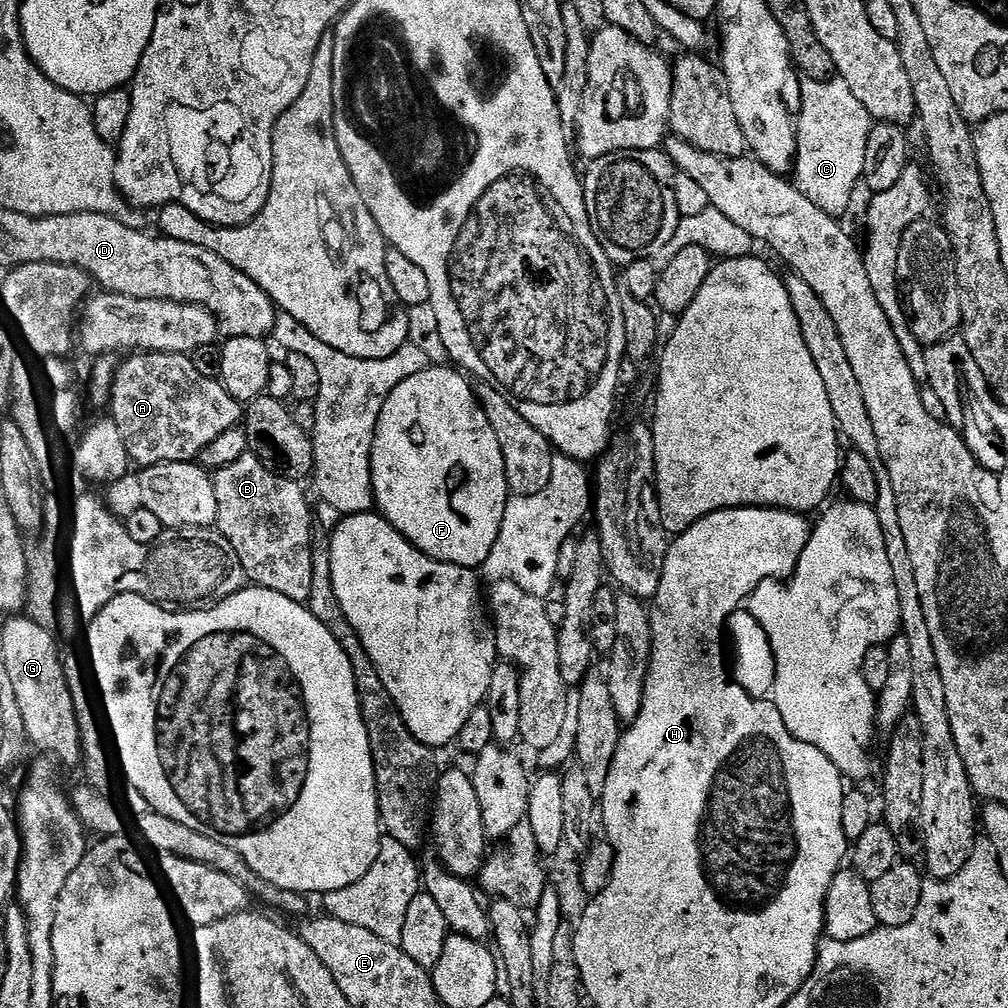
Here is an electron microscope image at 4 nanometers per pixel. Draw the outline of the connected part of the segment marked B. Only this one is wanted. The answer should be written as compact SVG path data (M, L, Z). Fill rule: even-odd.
M247 454L225 468L214 472L216 493L218 494L218 528L226 539L238 550L242 566L248 571L251 583L261 588L269 588L286 594L291 600L307 602L314 578L314 508L308 505L308 496L299 479L283 475L273 470L259 455Z

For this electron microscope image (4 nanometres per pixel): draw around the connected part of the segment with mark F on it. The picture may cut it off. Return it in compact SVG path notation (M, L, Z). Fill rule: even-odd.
M429 366L394 386L378 418L372 485L380 515L419 552L476 570L494 548L510 489L500 439L467 379L455 367Z

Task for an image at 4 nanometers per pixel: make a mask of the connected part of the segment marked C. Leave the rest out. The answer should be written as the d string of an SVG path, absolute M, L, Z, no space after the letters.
M839 76L824 82L805 77L802 82L794 183L819 209L842 218L852 204L855 187L863 179L869 131L874 121L850 86Z

